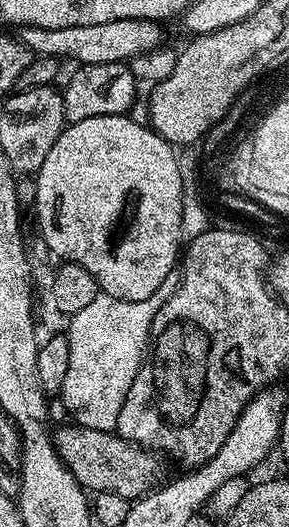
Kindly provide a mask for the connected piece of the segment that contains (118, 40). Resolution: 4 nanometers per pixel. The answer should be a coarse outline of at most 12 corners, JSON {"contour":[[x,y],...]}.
{"contour":[[161,23],[23,27],[35,57],[121,64],[163,47]]}

